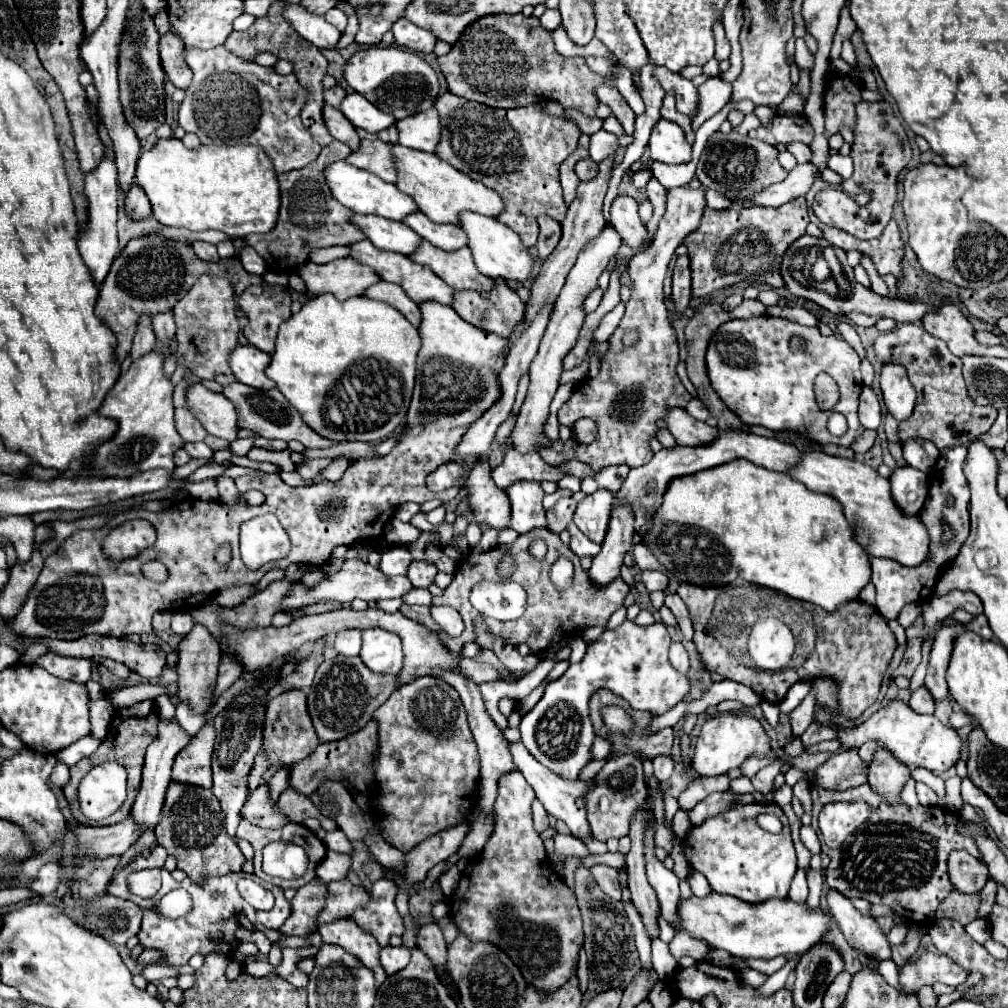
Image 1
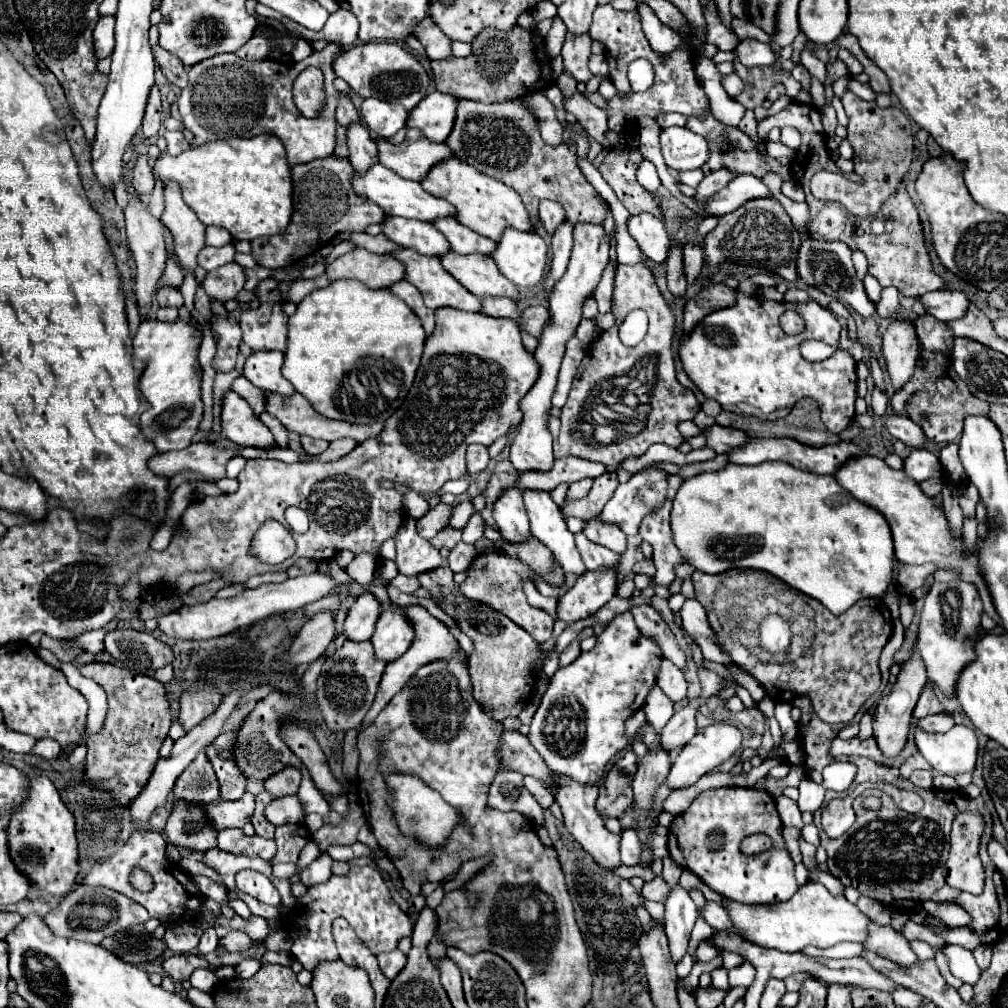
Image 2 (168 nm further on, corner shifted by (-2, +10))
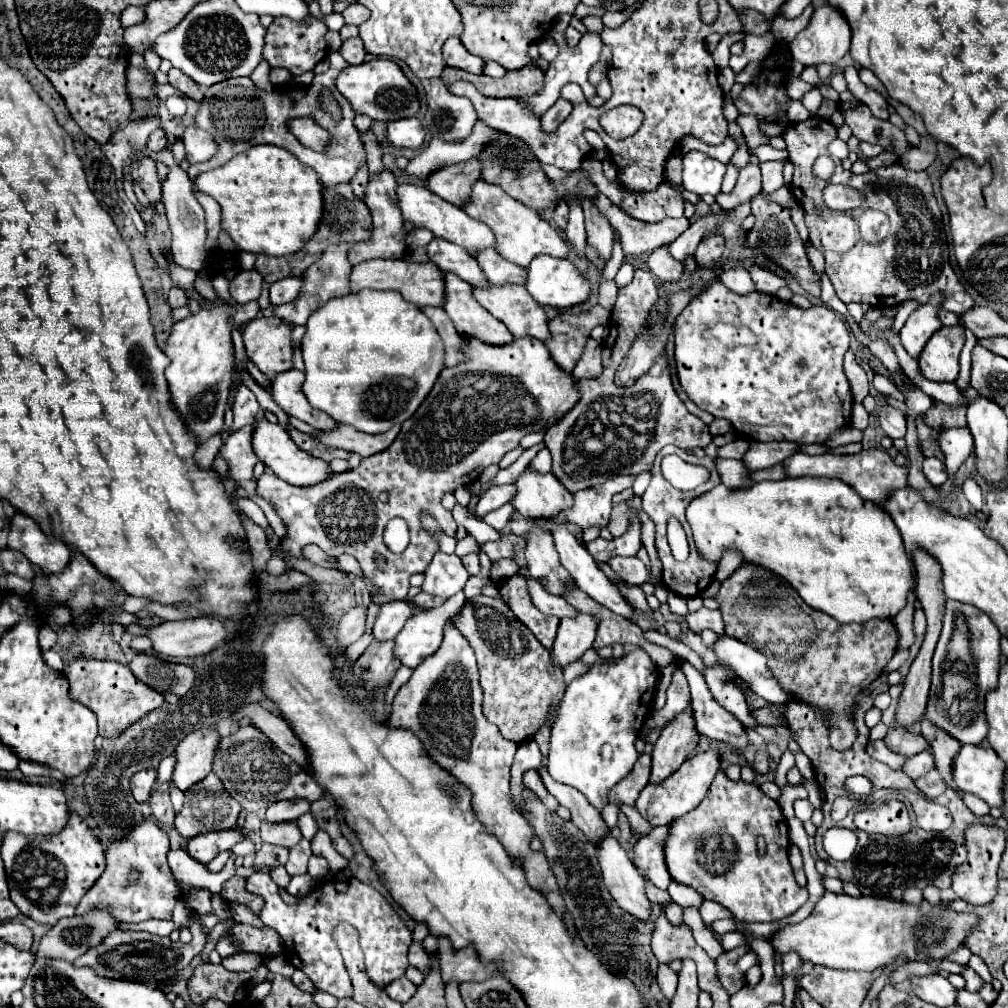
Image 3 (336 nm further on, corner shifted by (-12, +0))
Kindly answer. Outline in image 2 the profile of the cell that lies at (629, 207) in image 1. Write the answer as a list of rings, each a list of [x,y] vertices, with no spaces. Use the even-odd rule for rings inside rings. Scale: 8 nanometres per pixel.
[[[646,214],[630,216],[628,230],[648,260],[656,264],[662,264],[666,260],[670,240],[664,230],[664,224],[658,218],[646,216]]]

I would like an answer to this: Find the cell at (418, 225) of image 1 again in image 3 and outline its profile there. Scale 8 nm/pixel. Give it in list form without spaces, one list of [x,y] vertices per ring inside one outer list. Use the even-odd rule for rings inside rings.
[[[494,248],[480,250],[480,254],[476,254],[476,260],[480,268],[484,268],[484,274],[490,284],[504,284],[504,282],[524,284],[526,282],[526,270],[496,254]]]

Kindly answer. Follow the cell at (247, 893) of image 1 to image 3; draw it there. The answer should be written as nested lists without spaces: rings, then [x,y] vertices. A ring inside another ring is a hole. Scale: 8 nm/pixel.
[[[254,872],[246,878],[246,890],[264,898],[260,918],[266,926],[274,928],[284,940],[284,956],[302,970],[316,988],[330,992],[336,998],[353,997],[353,986],[341,960],[339,949],[332,938],[338,922],[346,920],[360,932],[360,946],[366,956],[366,970],[374,984],[384,988],[388,982],[402,978],[408,968],[408,948],[412,944],[412,932],[406,928],[392,904],[370,884],[350,878],[348,882],[330,880],[320,882],[310,894],[300,898],[296,906],[284,904],[278,894],[278,886],[270,874]]]

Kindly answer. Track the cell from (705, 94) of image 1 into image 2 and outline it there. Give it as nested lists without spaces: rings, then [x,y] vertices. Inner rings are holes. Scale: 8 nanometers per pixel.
[[[732,72],[732,74],[724,76],[722,84],[724,84],[724,90],[726,90],[728,94],[740,94],[740,92],[744,90],[744,82],[738,78],[738,74],[736,74],[736,72]]]

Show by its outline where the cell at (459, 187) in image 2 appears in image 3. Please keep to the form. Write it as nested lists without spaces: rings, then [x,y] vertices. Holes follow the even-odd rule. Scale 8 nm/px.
[[[482,178],[476,180],[472,184],[470,202],[464,204],[462,208],[472,218],[490,226],[496,236],[496,252],[502,254],[506,260],[520,264],[522,268],[526,268],[536,254],[550,254],[554,258],[568,256],[568,246],[562,240],[562,236],[546,220],[542,220],[534,210],[530,210],[522,202],[516,202],[514,198],[508,198],[508,194],[504,194],[504,190],[500,190],[500,186],[492,186],[488,182],[484,182]]]

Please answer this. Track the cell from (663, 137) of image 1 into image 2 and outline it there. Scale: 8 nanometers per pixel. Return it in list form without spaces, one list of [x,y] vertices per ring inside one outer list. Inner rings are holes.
[[[666,128],[660,134],[662,154],[670,168],[674,170],[696,170],[708,160],[708,144],[702,136],[690,132],[688,128]]]

